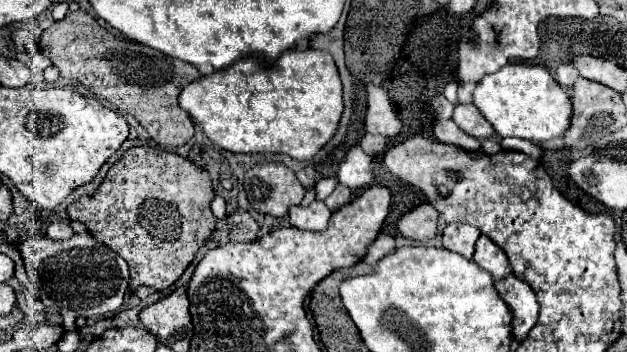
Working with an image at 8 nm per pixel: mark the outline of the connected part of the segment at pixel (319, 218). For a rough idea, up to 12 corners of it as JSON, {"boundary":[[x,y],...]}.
{"boundary":[[322,200],[292,206],[290,224],[302,230],[324,230],[330,210]]}

